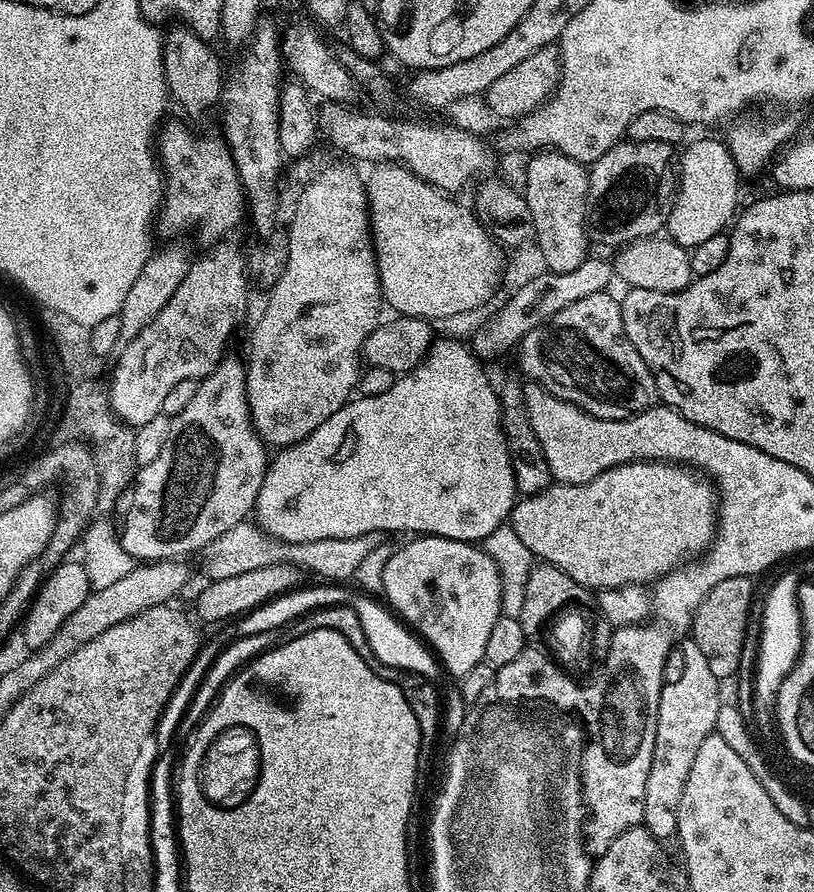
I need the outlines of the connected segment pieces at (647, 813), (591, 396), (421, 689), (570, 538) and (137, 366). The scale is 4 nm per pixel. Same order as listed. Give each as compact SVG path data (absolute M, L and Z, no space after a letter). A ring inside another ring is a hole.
M690 638L683 641L682 647L686 658L686 674L682 674L679 682L665 684L660 691L654 758L650 762L650 774L646 774L642 824L649 834L661 842L667 841L667 836L676 836L678 802L682 802L682 790L686 786L686 778L690 776L694 754L698 754L698 746L702 746L702 742L715 733L718 710L722 703L722 682L714 678L702 650L698 650L698 646Z
M605 290L598 294L590 294L564 310L558 310L545 324L539 324L520 339L520 368L528 375L533 384L542 386L554 398L562 398L574 406L578 406L591 416L607 420L629 420L653 407L657 403L656 383L642 362L642 354L634 350L630 338L622 322L620 300L611 296L611 291Z
M330 605L326 608L314 609L312 612L306 613L304 616L298 617L296 620L288 621L280 628L266 630L265 633L250 634L249 636L241 636L231 642L225 643L224 649L217 656L217 660L209 668L209 672L202 678L197 692L194 694L193 701L190 702L188 708L181 714L181 718L174 724L174 730L183 738L188 738L195 733L198 725L207 717L207 714L216 703L217 696L224 691L225 684L240 671L246 664L252 663L256 657L264 652L268 652L271 648L282 646L286 642L294 642L294 638L302 638L302 634L310 634L314 630L334 630L338 634L342 634L342 638L346 638L350 642L350 646L354 646L354 650L358 650L358 654L366 662L366 666L370 666L370 670L374 670L374 674L378 674L378 678L386 678L386 682L394 682L404 691L406 702L410 702L410 710L414 710L414 718L418 718L418 726L420 727L420 763L428 766L432 760L432 747L436 744L436 735L440 732L440 692L435 688L433 681L416 673L410 673L394 666L384 665L374 654L374 650L370 648L370 644L366 640L365 631L362 630L361 619L350 605Z
M638 460L631 464L620 464L617 468L608 468L585 484L553 482L549 488L538 494L517 499L516 503L512 505L510 526L514 530L514 534L518 534L519 540L526 546L526 550L530 550L537 561L552 564L558 570L570 574L570 578L574 578L574 582L578 582L583 588L601 590L624 587L627 584L644 586L648 584L647 580L655 582L677 566L685 563L689 558L699 557L711 545L718 527L718 493L712 481L695 470L689 470L687 467L671 462Z
M225 238L215 243L201 260L191 261L186 278L182 278L182 286L174 290L174 298L158 310L154 322L142 330L126 347L119 349L115 357L116 365L112 368L112 381L107 381L109 406L113 414L123 425L138 429L150 418L162 413L162 401L167 392L178 382L187 380L201 381L213 372L226 355L224 347L236 328L236 316L244 312L248 304L248 280L244 277L244 252L232 241Z

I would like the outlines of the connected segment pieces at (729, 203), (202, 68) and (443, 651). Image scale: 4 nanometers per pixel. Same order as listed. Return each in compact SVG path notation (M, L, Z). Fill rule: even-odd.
M723 139L696 140L690 144L678 156L678 187L666 225L667 235L675 244L689 250L696 248L698 242L724 232L733 223L742 183L740 171Z
M175 26L162 36L164 53L164 79L168 81L168 95L188 116L200 116L222 100L220 60L212 53L213 45L194 34L189 28Z
M423 534L409 540L412 541L402 545L384 564L383 599L390 605L391 611L408 628L415 630L424 644L435 653L443 671L448 671L455 678L461 678L485 659L484 651L490 630L502 615L500 571L483 547L467 540L451 540Z

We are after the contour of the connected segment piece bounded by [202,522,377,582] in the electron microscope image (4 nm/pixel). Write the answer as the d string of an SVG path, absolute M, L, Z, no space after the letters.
M255 523L236 524L226 534L218 534L203 550L204 572L209 581L234 578L234 574L246 574L246 570L262 570L262 566L292 564L305 573L313 572L324 582L348 582L352 575L364 564L364 559L376 548L377 537L355 536L354 538L322 538L318 542L291 544L276 540L260 531Z

